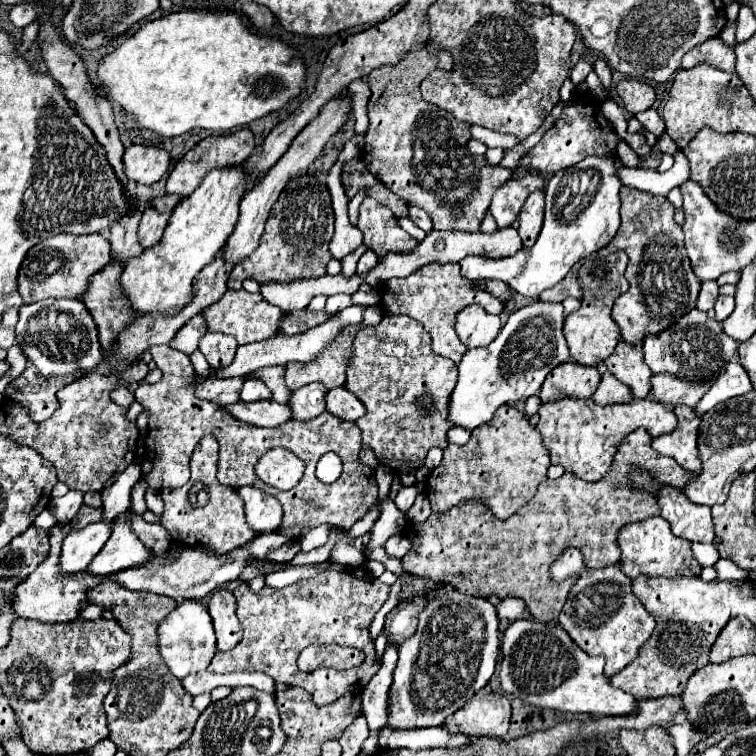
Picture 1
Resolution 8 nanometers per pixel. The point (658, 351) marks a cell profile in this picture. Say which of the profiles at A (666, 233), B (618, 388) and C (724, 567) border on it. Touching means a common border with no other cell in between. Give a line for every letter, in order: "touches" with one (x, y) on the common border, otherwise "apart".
A: touches (667, 327)
B: apart
C: apart

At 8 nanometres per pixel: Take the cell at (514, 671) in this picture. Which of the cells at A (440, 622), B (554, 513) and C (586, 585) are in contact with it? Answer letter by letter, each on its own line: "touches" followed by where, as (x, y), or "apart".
A: touches (500, 650)
B: touches (541, 621)
C: touches (584, 650)

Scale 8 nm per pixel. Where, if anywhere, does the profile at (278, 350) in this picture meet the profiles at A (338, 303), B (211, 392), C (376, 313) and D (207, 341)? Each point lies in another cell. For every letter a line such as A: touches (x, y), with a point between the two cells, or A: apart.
A: touches (341, 310)
B: touches (227, 378)
C: touches (362, 315)
D: touches (229, 363)

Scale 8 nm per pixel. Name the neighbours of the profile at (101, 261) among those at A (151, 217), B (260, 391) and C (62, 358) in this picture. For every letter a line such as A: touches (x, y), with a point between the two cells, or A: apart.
A: apart
B: apart
C: touches (51, 297)

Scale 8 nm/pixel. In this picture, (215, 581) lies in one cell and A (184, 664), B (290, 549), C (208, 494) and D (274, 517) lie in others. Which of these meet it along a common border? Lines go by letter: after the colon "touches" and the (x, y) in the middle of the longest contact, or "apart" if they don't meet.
A: touches (189, 599)
B: touches (274, 549)
C: touches (238, 547)
D: touches (267, 531)

